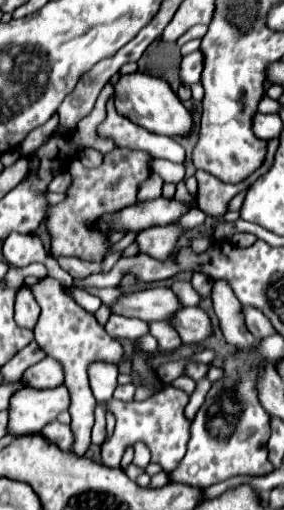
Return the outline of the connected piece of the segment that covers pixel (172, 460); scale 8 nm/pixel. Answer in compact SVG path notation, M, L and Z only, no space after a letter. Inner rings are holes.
M167 387L165 391L145 399L145 401L119 401L111 399L105 407L109 413L115 415L117 425L113 437L103 443L101 455L103 455L103 465L108 467L121 467L121 457L127 447L133 447L135 443L145 443L151 451L153 463L159 463L167 473L171 473L181 459L185 457L187 451L187 441L189 441L189 427L191 421L185 417L185 405L189 403L189 395L177 387Z

